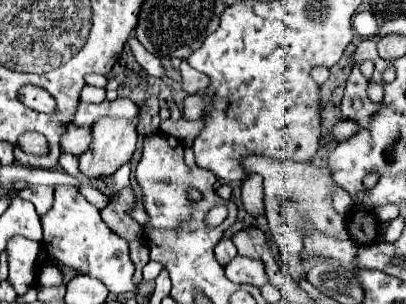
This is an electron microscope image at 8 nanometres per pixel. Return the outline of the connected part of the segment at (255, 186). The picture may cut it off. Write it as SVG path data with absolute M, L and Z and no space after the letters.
M250 173L248 179L244 181L242 185L242 201L244 201L244 207L258 215L258 213L264 213L264 193L262 193L262 177L258 173Z

